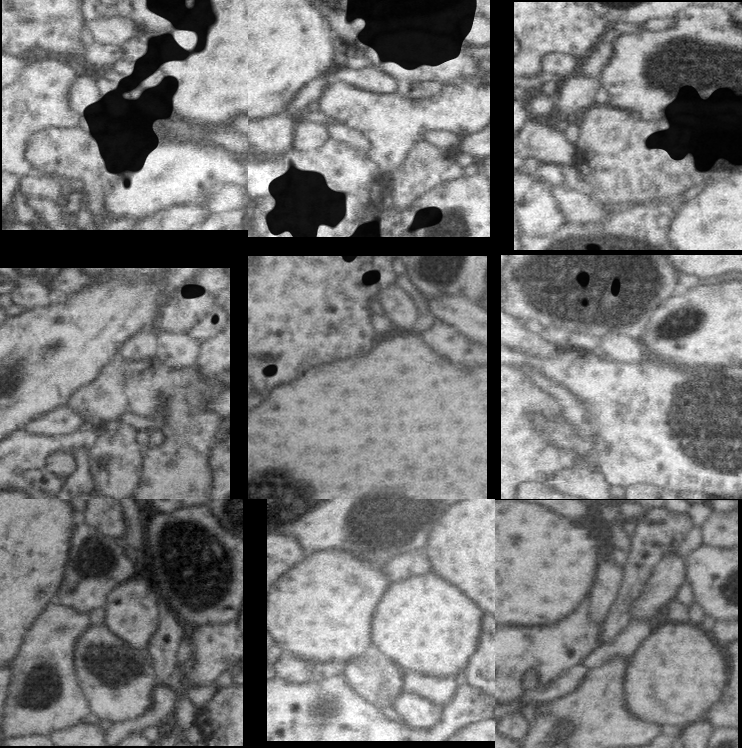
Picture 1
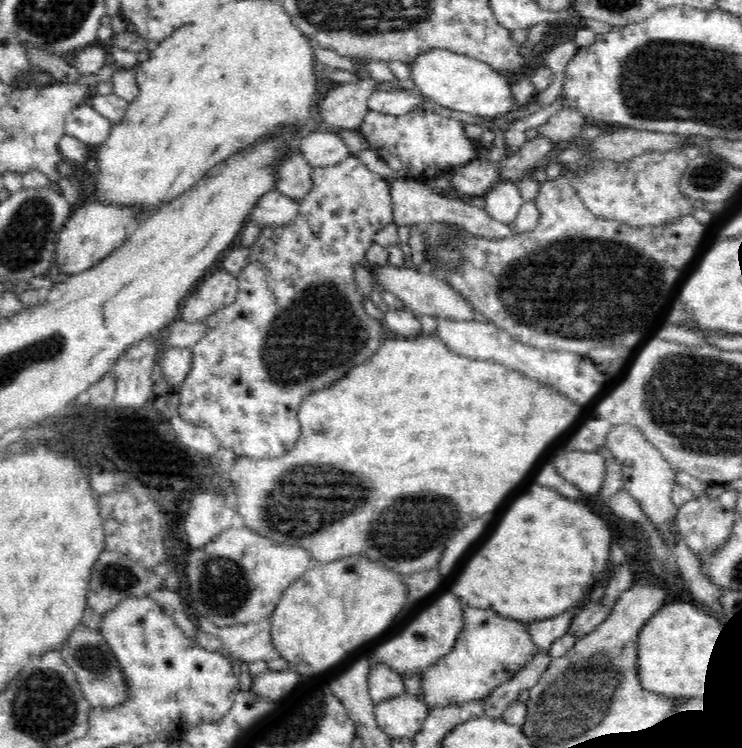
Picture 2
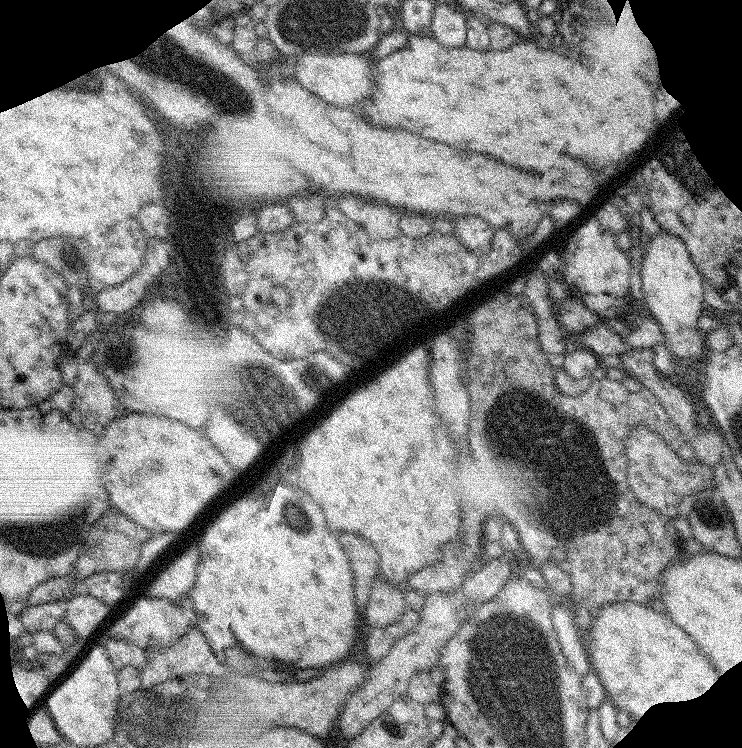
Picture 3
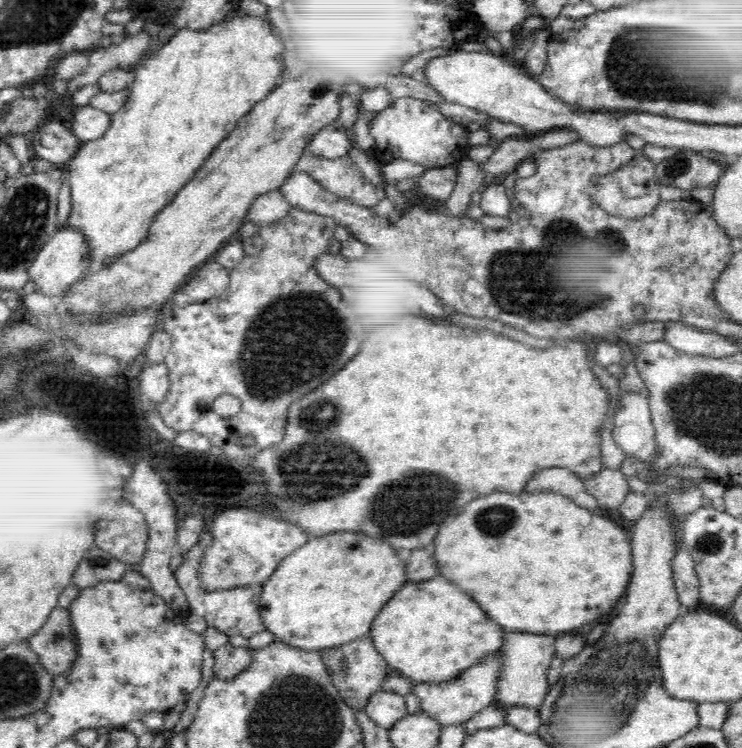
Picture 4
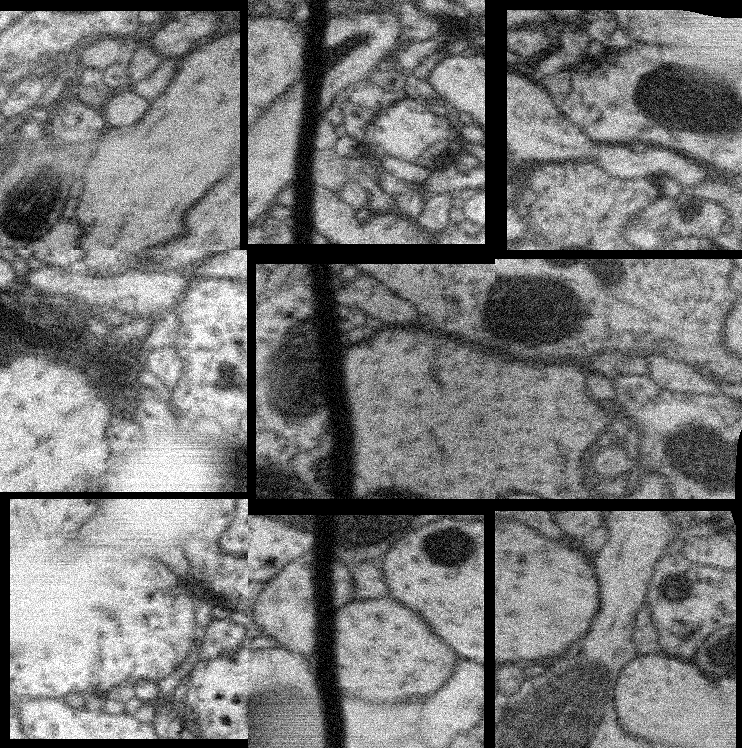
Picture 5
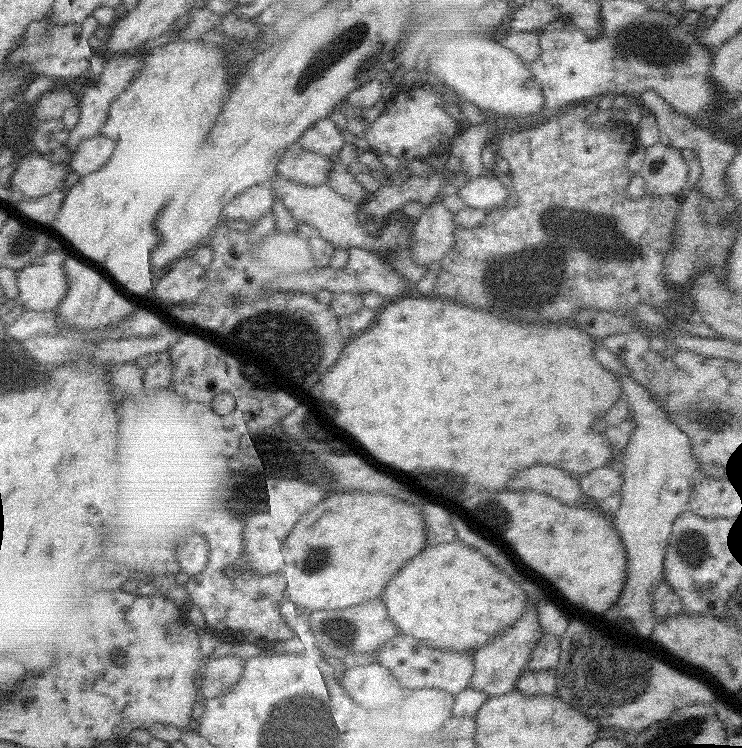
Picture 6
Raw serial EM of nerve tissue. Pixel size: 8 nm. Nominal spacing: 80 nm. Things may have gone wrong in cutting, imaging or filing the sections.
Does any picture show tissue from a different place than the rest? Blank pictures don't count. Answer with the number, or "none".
none

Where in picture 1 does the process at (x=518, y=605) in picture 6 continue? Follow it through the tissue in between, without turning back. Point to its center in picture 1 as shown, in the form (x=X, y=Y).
(x=428, y=625)

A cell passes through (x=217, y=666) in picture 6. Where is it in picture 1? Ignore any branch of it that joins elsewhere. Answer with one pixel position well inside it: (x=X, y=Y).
(x=292, y=667)

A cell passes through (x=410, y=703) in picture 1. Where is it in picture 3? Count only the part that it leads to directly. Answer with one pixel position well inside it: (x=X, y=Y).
(x=90, y=620)

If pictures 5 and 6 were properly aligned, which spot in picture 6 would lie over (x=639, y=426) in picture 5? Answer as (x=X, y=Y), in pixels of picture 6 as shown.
(x=639, y=386)

